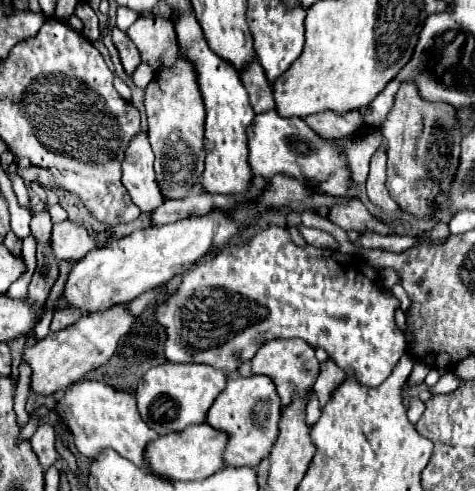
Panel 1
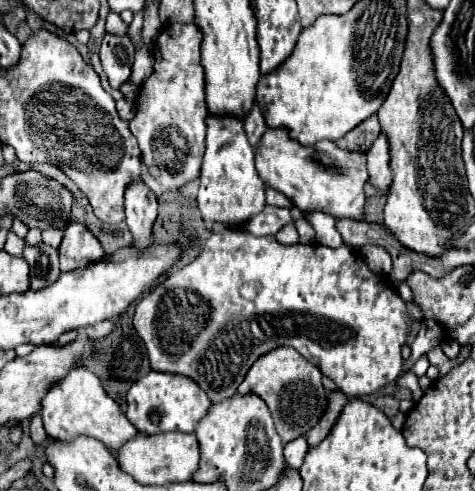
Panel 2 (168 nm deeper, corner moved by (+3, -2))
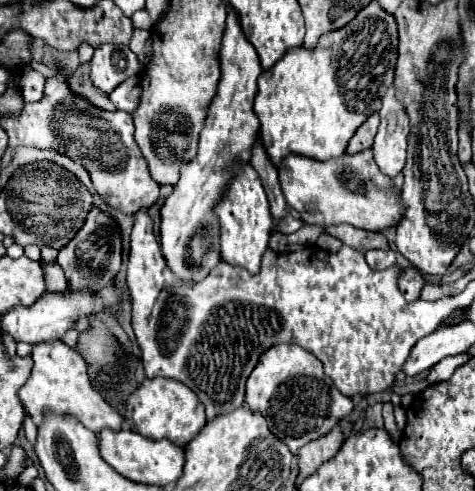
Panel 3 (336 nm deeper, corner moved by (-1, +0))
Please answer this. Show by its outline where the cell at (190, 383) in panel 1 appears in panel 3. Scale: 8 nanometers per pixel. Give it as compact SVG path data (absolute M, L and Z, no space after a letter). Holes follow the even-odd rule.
M145 378L141 386L129 396L127 408L135 432L151 440L167 438L179 444L181 448L185 448L189 440L193 440L193 436L197 436L197 432L201 432L201 428L207 424L205 408L197 400L197 396L185 384L169 378L155 378L155 380Z

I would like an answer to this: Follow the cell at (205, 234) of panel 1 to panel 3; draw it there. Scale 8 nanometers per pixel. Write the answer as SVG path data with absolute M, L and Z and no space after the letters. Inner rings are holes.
M109 284L103 290L99 290L97 294L91 294L91 292L73 292L73 290L67 290L65 294L47 292L43 298L39 298L29 308L17 306L17 308L9 310L7 314L3 314L3 318L1 318L1 330L9 332L17 342L27 342L31 346L33 344L41 344L41 342L49 342L49 340L59 340L69 328L73 328L75 318L87 316L87 314L97 312L97 310L101 310L105 306L113 308L119 302L119 298L121 298L121 294L119 294L119 290L113 284Z

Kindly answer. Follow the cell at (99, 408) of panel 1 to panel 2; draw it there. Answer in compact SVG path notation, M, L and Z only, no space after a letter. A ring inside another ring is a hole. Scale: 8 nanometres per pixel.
M85 366L73 368L61 382L57 382L49 390L49 394L45 394L41 402L41 416L45 432L55 440L73 442L79 436L87 436L101 440L111 452L117 452L125 442L139 434L137 428L125 418L119 404L111 396L107 396L99 378Z

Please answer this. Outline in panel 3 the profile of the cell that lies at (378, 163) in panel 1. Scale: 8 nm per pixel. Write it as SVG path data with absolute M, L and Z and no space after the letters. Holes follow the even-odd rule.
M391 84L389 92L383 96L383 106L379 110L381 124L375 136L373 152L379 170L387 176L397 176L405 166L407 136L409 136L409 116L403 102L397 98L397 86Z

